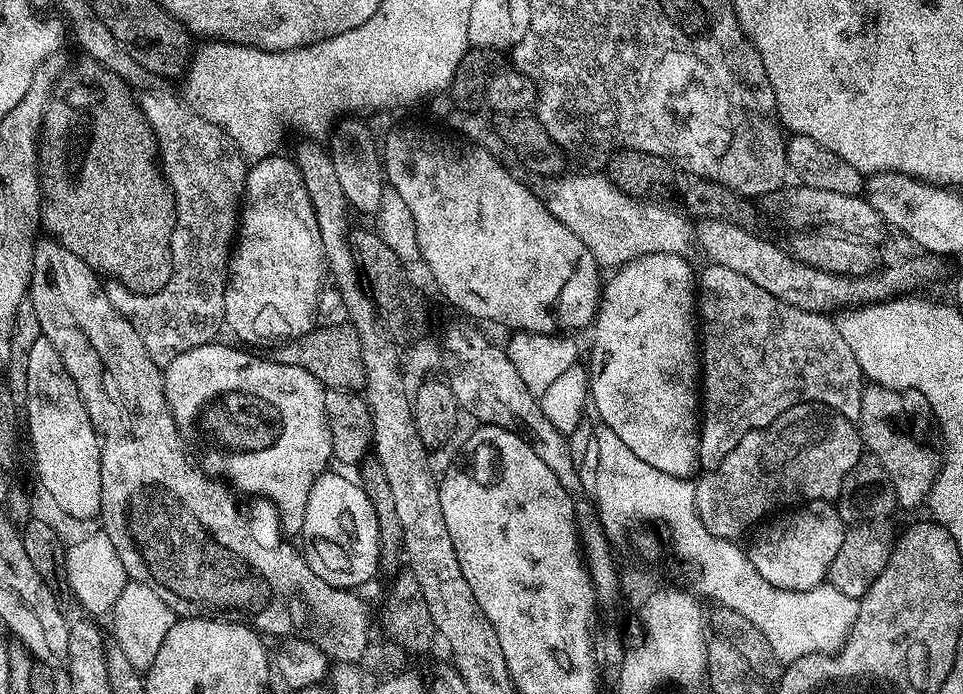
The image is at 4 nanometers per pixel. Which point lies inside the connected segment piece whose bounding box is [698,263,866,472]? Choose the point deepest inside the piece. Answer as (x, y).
(760, 356)

